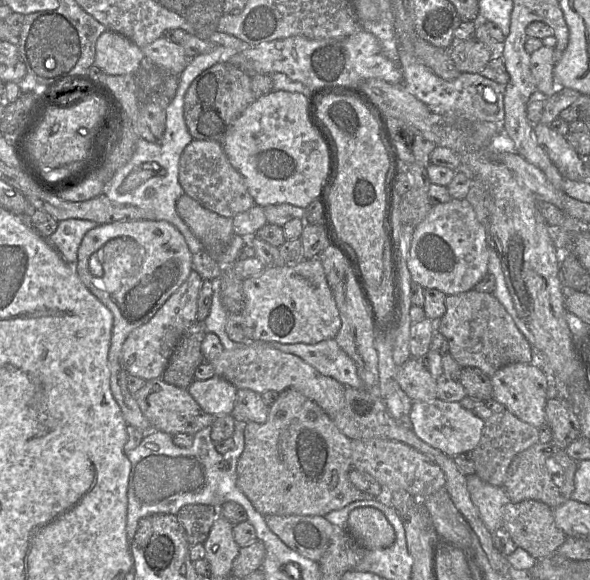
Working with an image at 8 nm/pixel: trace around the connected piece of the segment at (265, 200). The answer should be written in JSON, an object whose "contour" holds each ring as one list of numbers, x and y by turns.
{"contour":[[272,90,256,98,235,120,221,144,230,164,244,178,255,205,266,207,287,203,305,209,312,201,320,199,330,165,322,135,312,118,311,97]]}

